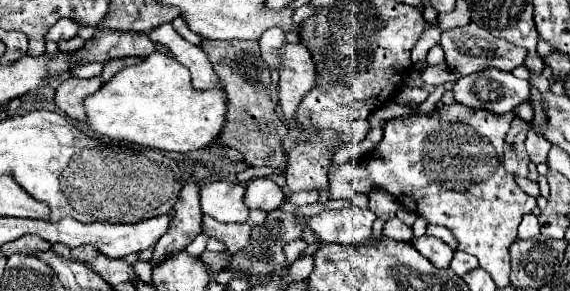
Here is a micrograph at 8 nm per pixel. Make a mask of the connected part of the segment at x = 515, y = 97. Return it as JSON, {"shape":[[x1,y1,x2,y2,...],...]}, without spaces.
{"shape":[[490,67,488,71,460,77,452,87,452,95,454,103,458,105,500,115,524,103,529,97,530,89,528,80,518,79,510,71]]}

